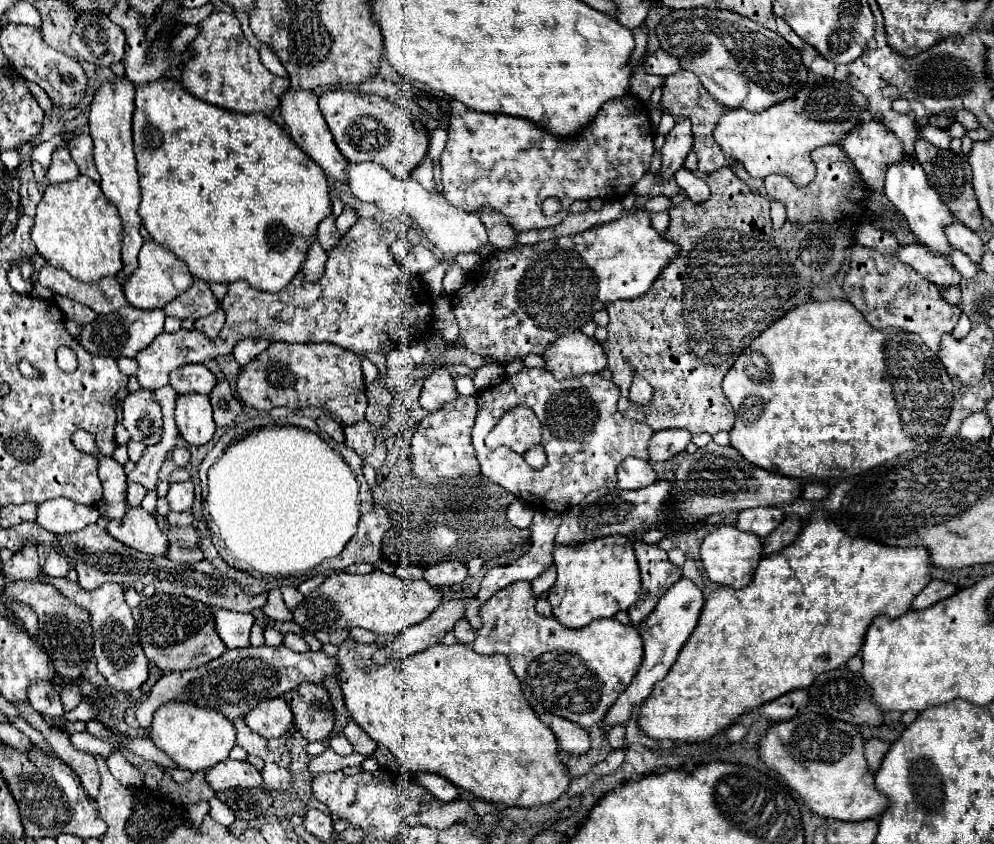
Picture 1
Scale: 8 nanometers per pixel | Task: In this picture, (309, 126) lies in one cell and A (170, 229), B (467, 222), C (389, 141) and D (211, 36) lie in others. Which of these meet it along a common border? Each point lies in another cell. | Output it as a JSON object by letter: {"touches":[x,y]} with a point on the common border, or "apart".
{"A":{"touches":[305,153]},"B":{"touches":[347,174]},"C":{"touches":[331,132]},"D":{"touches":[281,97]}}

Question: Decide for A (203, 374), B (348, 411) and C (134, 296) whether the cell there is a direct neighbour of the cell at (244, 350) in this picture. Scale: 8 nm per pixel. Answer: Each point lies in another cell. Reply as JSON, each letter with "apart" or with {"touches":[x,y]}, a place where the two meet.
{"A":"apart","B":{"touches":[256,356]},"C":"apart"}

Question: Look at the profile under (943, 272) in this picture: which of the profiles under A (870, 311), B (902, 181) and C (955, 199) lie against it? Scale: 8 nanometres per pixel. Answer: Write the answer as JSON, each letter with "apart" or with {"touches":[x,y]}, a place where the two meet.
{"A":{"touches":[918,272]},"B":{"touches":[931,249]},"C":"apart"}

